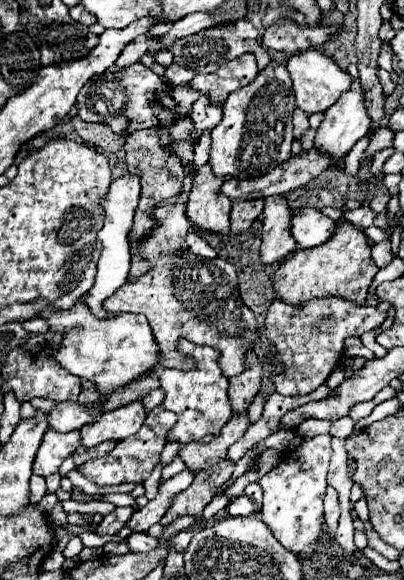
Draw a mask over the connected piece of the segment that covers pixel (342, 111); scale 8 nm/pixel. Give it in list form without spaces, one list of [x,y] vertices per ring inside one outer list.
[[[347,91],[341,95],[341,99],[325,113],[325,119],[321,123],[321,127],[317,129],[315,135],[315,149],[325,155],[331,157],[331,167],[335,169],[343,169],[345,167],[345,157],[347,153],[353,149],[353,145],[365,137],[369,131],[369,117],[367,117],[367,109],[365,109],[365,99],[363,99],[363,91]]]

